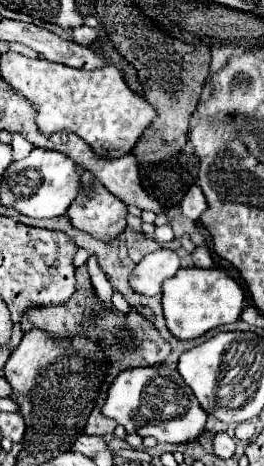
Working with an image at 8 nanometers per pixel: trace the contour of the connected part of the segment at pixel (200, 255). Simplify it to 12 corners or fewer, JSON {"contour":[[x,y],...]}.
{"contour":[[195,248],[193,262],[197,268],[213,268],[207,248]]}

